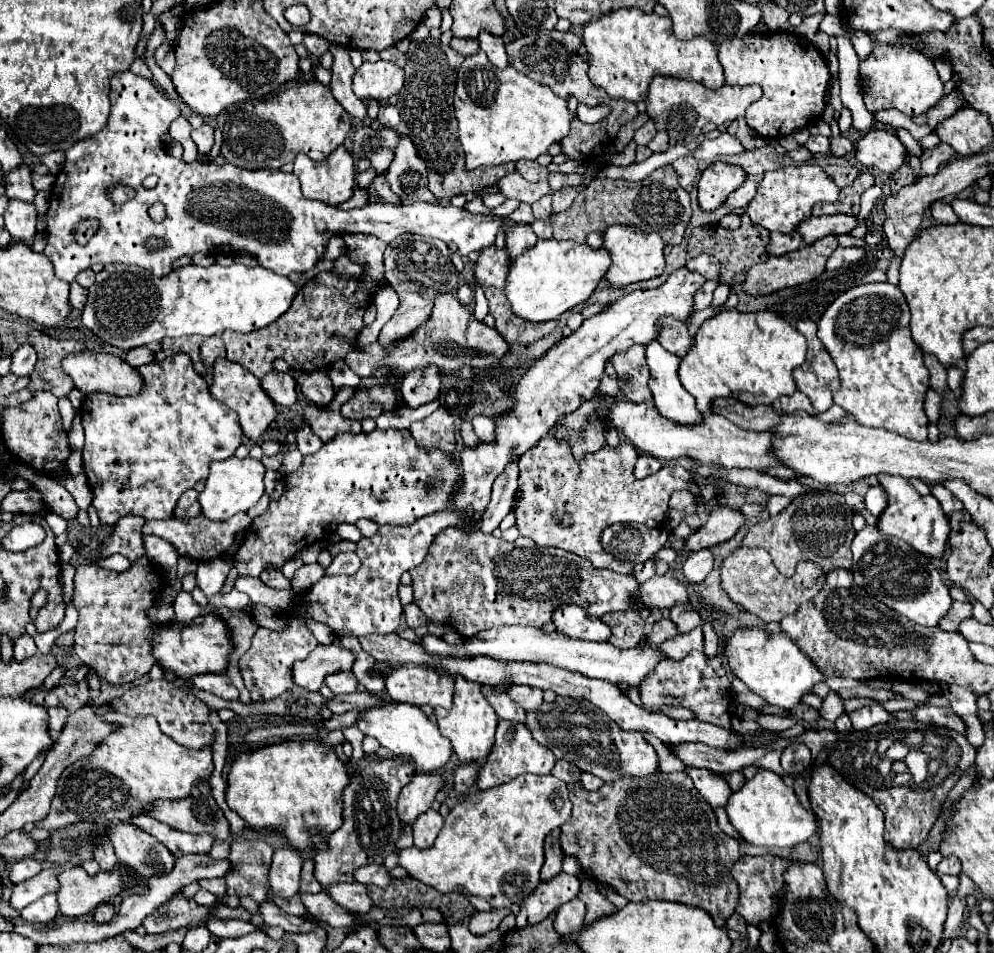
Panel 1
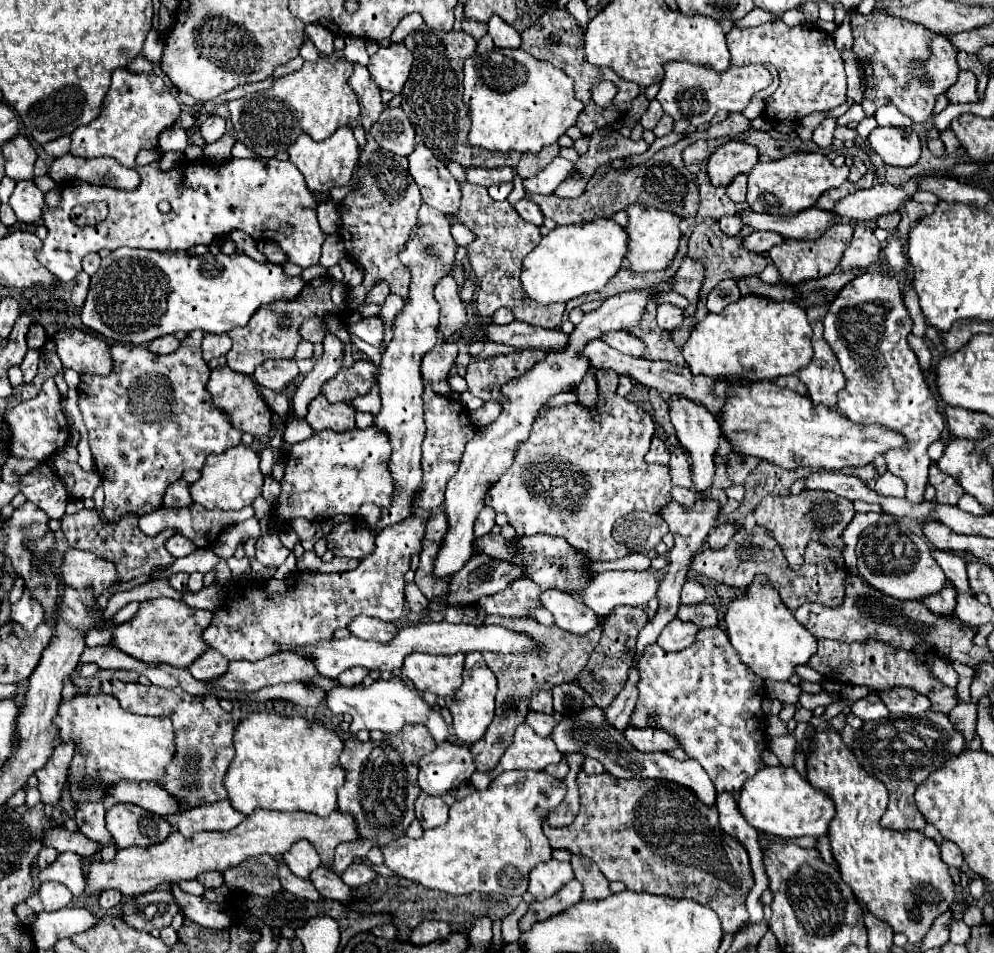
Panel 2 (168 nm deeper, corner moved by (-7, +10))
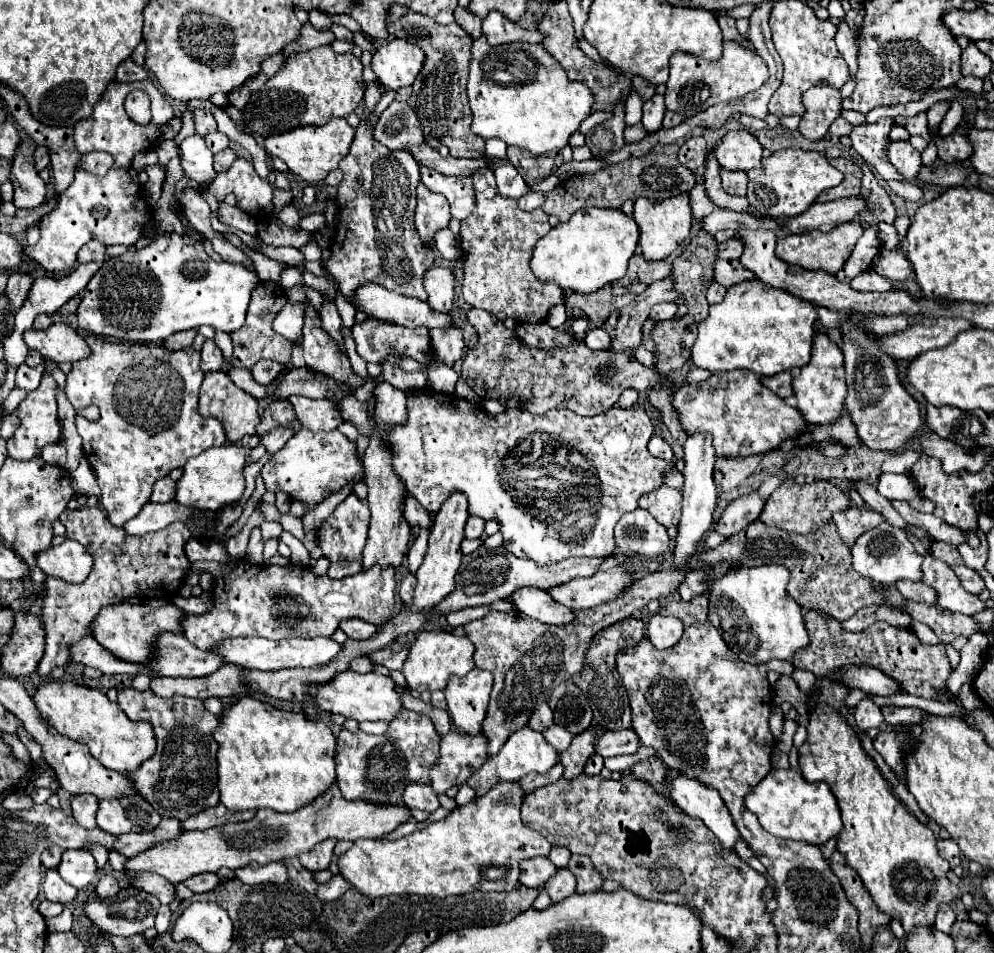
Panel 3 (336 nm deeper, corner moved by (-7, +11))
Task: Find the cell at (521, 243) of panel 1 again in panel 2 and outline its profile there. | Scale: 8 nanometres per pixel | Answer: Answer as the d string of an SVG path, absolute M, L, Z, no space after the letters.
M520 199L520 201L518 201L514 207L516 207L516 211L518 211L518 215L520 215L522 219L532 221L534 225L542 227L542 211L540 211L540 207L538 207L534 201Z

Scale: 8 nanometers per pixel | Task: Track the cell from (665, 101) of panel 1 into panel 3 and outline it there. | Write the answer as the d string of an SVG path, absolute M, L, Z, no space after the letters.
M724 42L724 52L718 62L708 62L692 54L676 52L670 58L670 80L666 82L666 108L694 116L714 104L732 102L758 90L768 80L768 66L758 54L738 46L736 42Z

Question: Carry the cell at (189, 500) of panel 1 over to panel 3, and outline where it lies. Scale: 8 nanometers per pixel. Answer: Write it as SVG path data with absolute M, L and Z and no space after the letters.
M166 476L154 484L154 492L152 492L150 500L152 502L172 502L174 500L174 488L176 488L176 482Z

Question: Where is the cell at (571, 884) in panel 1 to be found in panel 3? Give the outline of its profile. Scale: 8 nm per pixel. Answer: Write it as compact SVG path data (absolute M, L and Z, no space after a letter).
M528 858L520 864L520 884L528 888L542 888L558 868L548 858Z

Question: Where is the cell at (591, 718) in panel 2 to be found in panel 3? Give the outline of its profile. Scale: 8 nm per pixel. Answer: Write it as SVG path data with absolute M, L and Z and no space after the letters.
M678 772L676 776L670 776L670 796L674 796L674 802L686 814L700 818L716 834L724 848L734 848L740 834L714 788L706 788L706 784L698 784L698 780Z

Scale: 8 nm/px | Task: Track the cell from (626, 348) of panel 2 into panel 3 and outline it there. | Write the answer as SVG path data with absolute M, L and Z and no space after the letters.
M590 328L590 330L586 332L584 344L586 344L590 350L608 350L610 344L612 344L612 338L610 338L610 334L608 334L604 328Z

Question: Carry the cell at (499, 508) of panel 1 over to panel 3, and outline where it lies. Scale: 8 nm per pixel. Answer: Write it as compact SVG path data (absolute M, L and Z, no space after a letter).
M470 516L464 532L466 532L466 538L480 538L484 532L484 520L480 516Z

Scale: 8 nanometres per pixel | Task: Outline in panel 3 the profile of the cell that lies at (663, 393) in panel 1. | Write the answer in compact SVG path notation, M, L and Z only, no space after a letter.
M694 432L694 436L688 436L684 442L684 504L682 504L682 520L678 526L678 536L676 536L676 548L674 548L674 564L676 566L684 566L688 564L690 556L696 554L696 546L702 538L706 538L710 526L712 526L712 514L718 502L718 492L716 492L716 484L712 478L714 472L714 460L716 460L716 452L712 446L710 436L706 436L704 432Z

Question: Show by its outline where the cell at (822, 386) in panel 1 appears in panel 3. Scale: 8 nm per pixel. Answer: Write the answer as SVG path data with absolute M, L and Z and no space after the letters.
M824 332L814 334L812 346L812 360L794 372L794 394L796 394L796 408L804 414L810 424L830 424L842 416L844 398L846 398L846 384L844 384L844 366L842 366L842 352L836 342L828 338Z

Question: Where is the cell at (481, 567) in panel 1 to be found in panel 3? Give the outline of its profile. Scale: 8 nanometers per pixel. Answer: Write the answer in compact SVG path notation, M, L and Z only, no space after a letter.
M408 494L406 496L406 506L404 506L404 518L408 520L408 524L410 526L418 526L418 528L424 528L424 530L428 530L430 532L430 528L432 528L432 518L430 518L430 514Z

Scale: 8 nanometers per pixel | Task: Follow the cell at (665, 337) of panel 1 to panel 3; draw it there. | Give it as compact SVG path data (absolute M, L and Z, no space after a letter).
M664 302L664 304L656 304L650 312L650 318L652 320L658 320L658 322L664 322L664 320L672 320L674 314L676 314L676 304L674 302Z

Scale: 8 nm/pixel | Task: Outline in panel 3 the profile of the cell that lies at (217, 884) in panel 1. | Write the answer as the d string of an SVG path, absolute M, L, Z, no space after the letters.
M198 874L198 876L192 876L192 878L184 880L184 884L192 892L210 892L220 884L220 878L216 874Z

